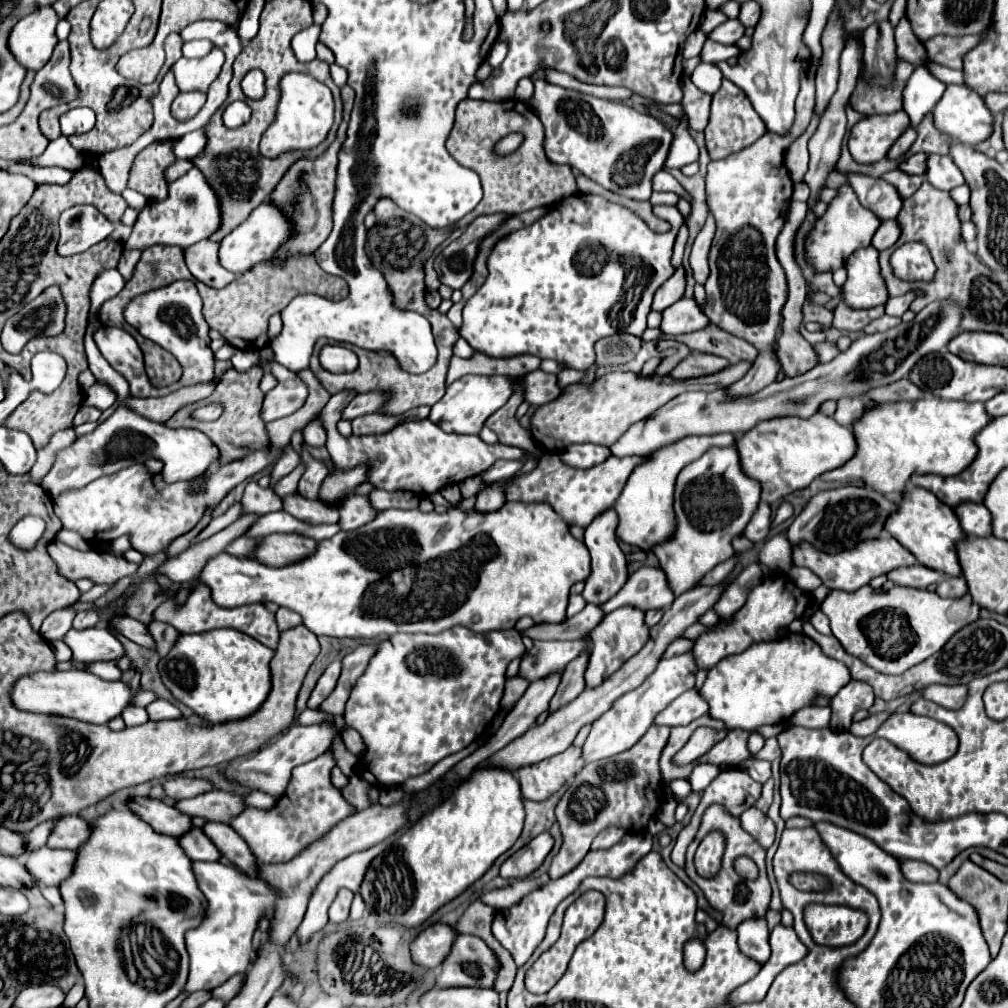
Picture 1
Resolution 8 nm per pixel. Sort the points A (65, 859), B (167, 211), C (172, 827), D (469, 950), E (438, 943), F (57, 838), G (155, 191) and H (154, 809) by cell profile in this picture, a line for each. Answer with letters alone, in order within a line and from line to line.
A
B
C H
D
E
F
G

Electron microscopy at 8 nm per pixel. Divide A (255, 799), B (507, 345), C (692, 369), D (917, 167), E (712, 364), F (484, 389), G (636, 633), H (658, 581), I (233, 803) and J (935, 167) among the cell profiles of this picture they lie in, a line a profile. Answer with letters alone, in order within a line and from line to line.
A
B
C E
D
F
G
H
I
J

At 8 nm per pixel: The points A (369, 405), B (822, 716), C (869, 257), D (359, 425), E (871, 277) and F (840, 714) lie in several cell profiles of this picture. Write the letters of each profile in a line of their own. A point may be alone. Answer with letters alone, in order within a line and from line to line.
A
B
C E
D
F

